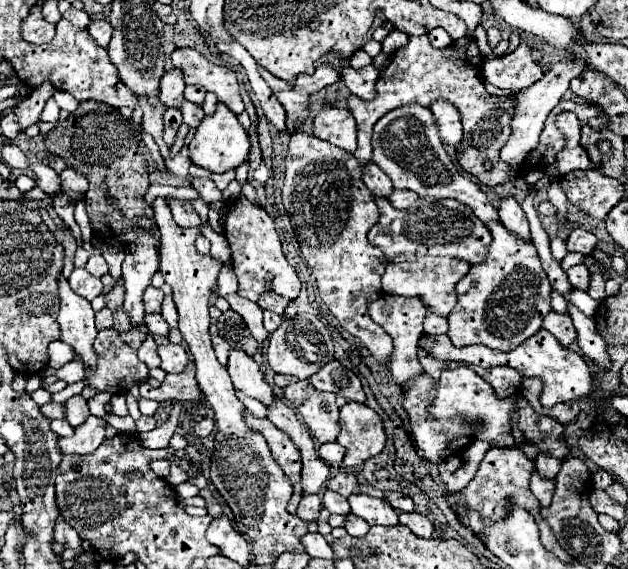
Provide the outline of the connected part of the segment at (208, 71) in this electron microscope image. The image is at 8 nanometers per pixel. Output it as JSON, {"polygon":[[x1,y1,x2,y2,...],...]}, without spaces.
{"polygon":[[177,47,171,59,173,59,173,67,183,71,183,79,187,85,199,83,207,91,213,91,217,99,223,105,227,105,235,115,245,111,245,105,239,95,239,83,231,69,207,61,193,47]]}

